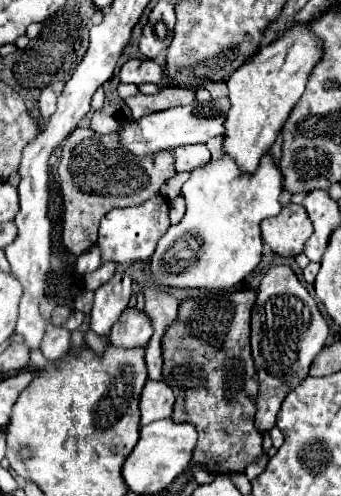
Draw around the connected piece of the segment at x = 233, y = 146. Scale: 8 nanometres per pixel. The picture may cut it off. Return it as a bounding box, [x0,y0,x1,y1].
[223,24,323,172]

